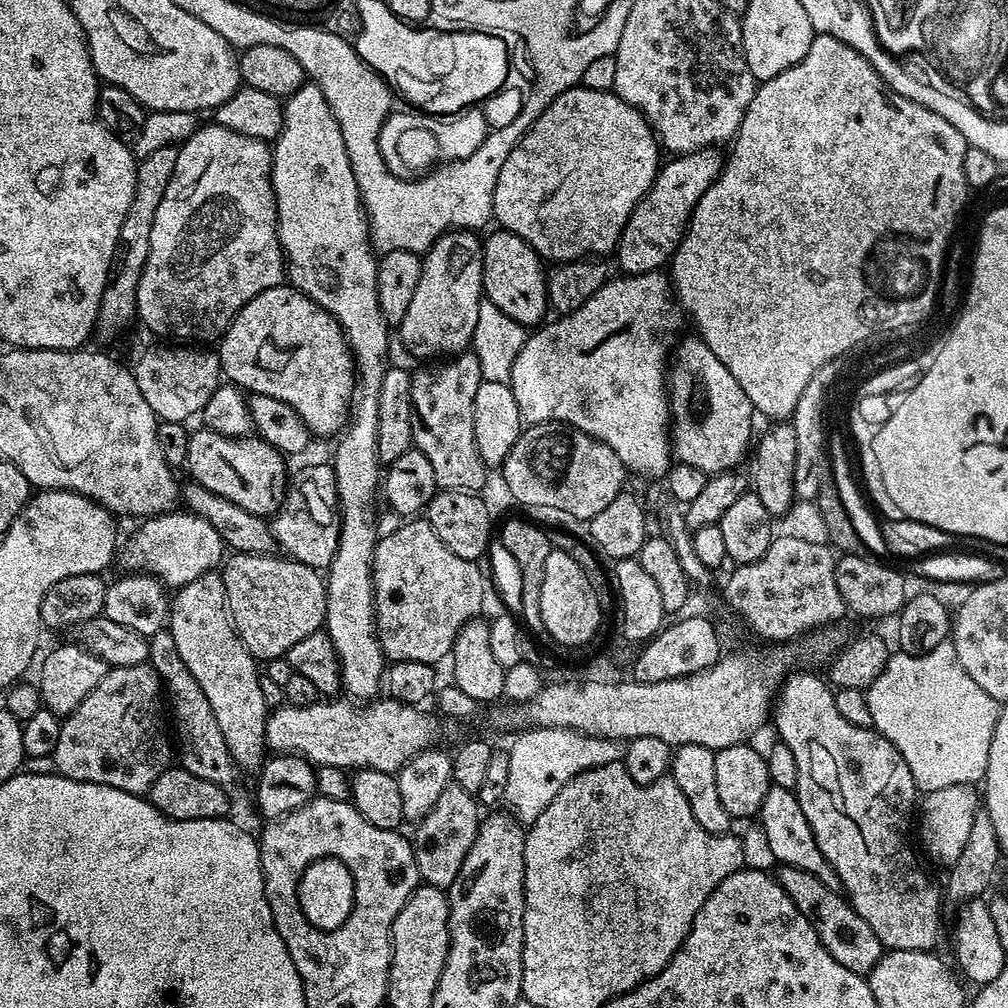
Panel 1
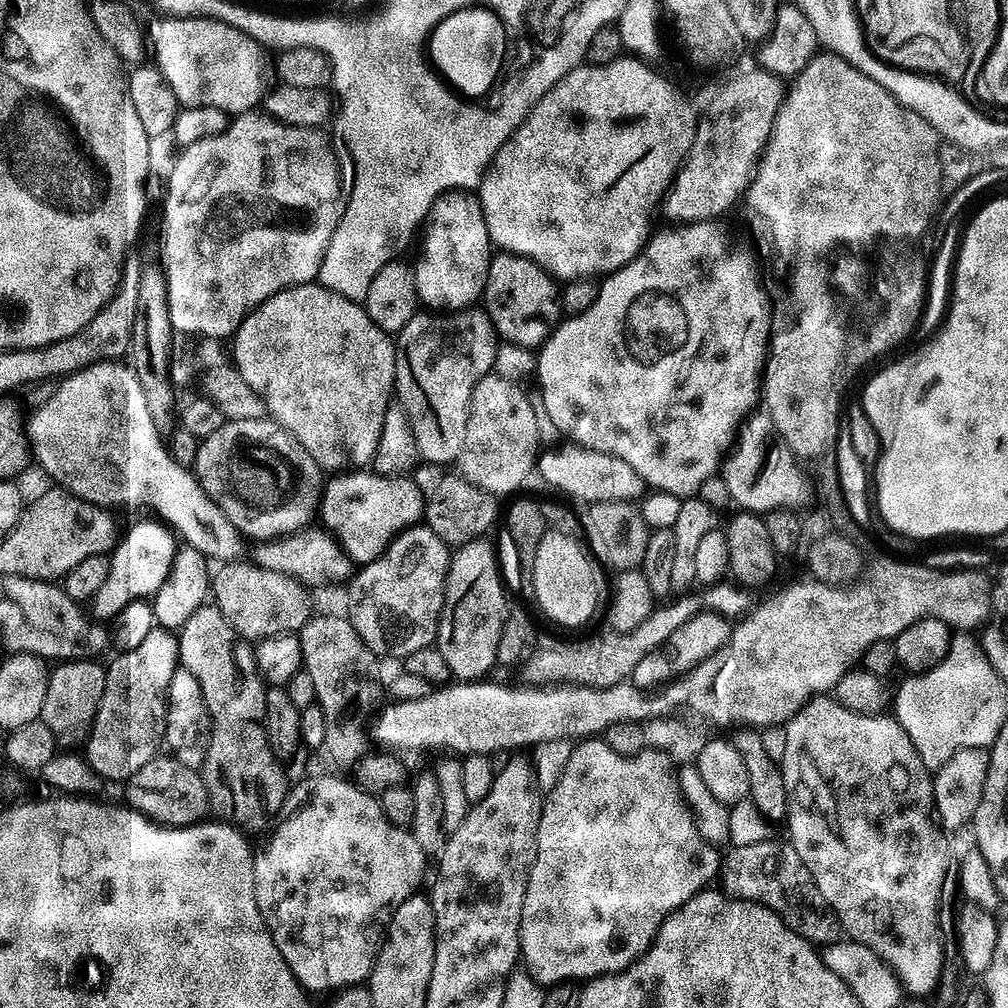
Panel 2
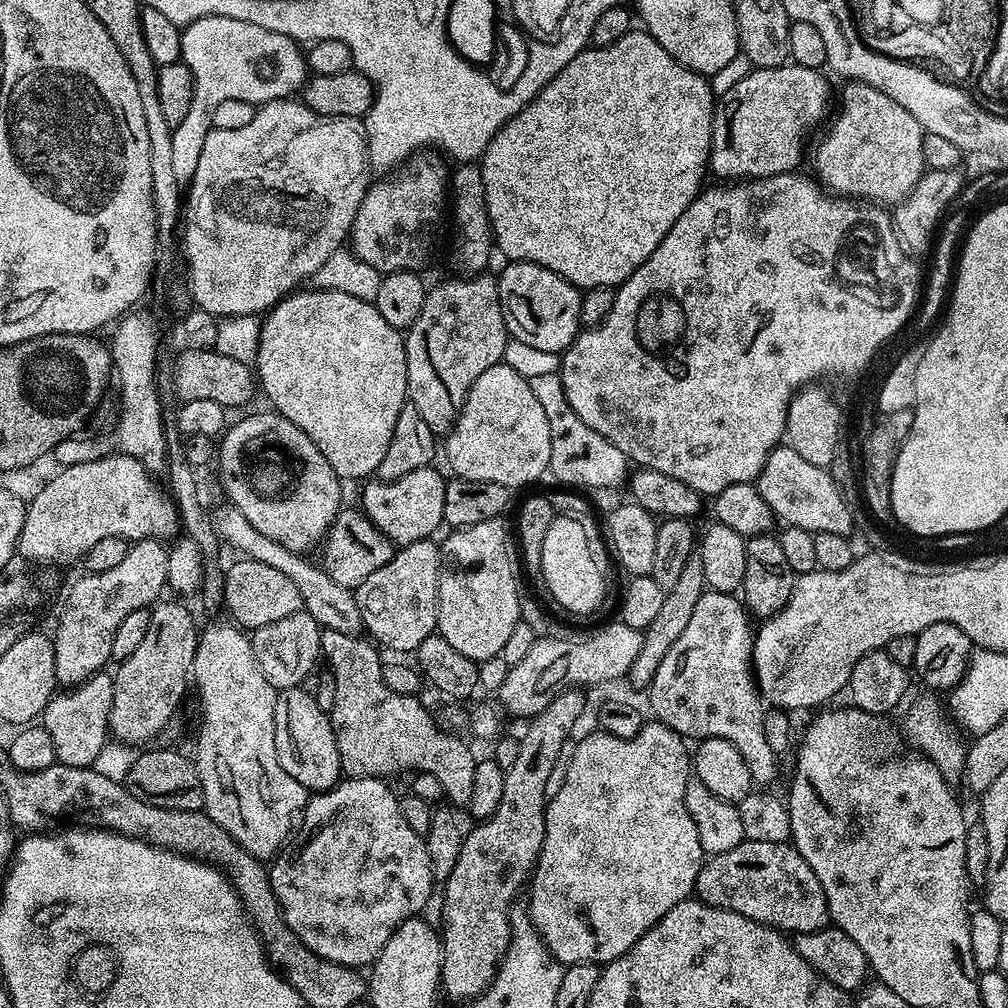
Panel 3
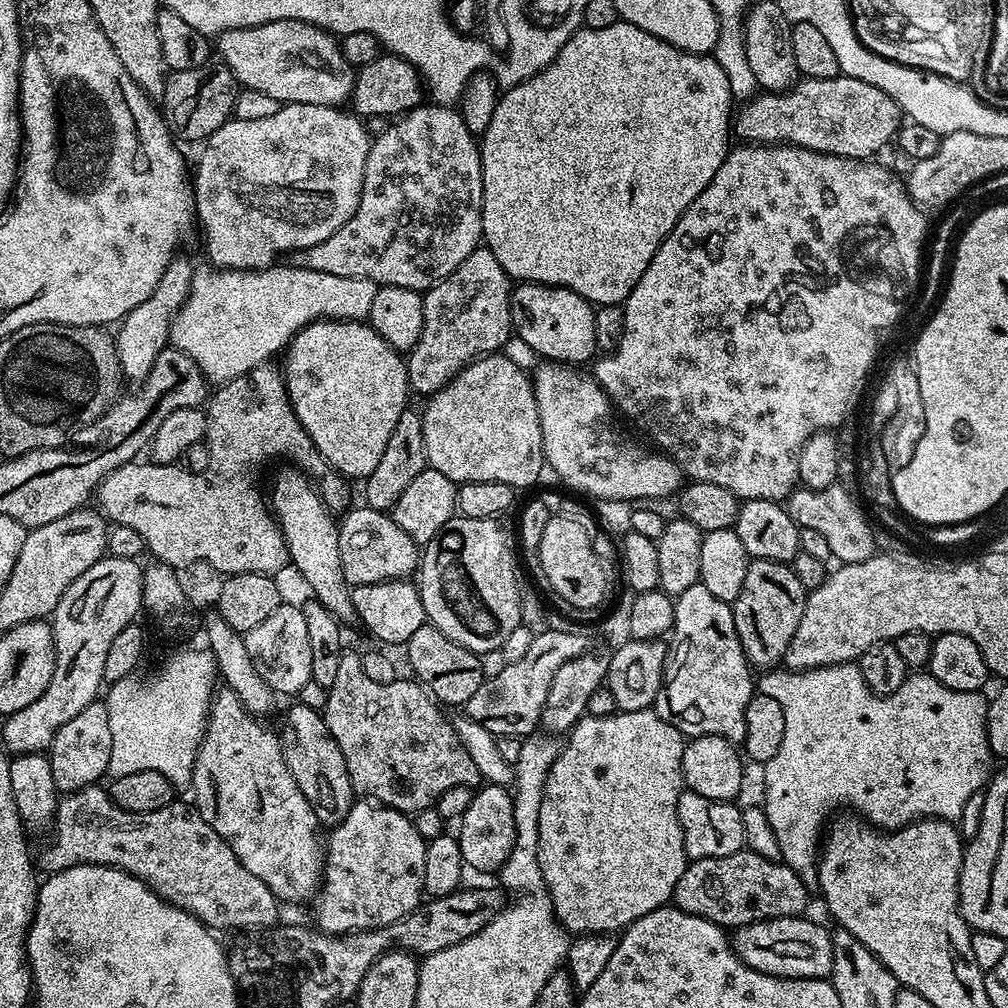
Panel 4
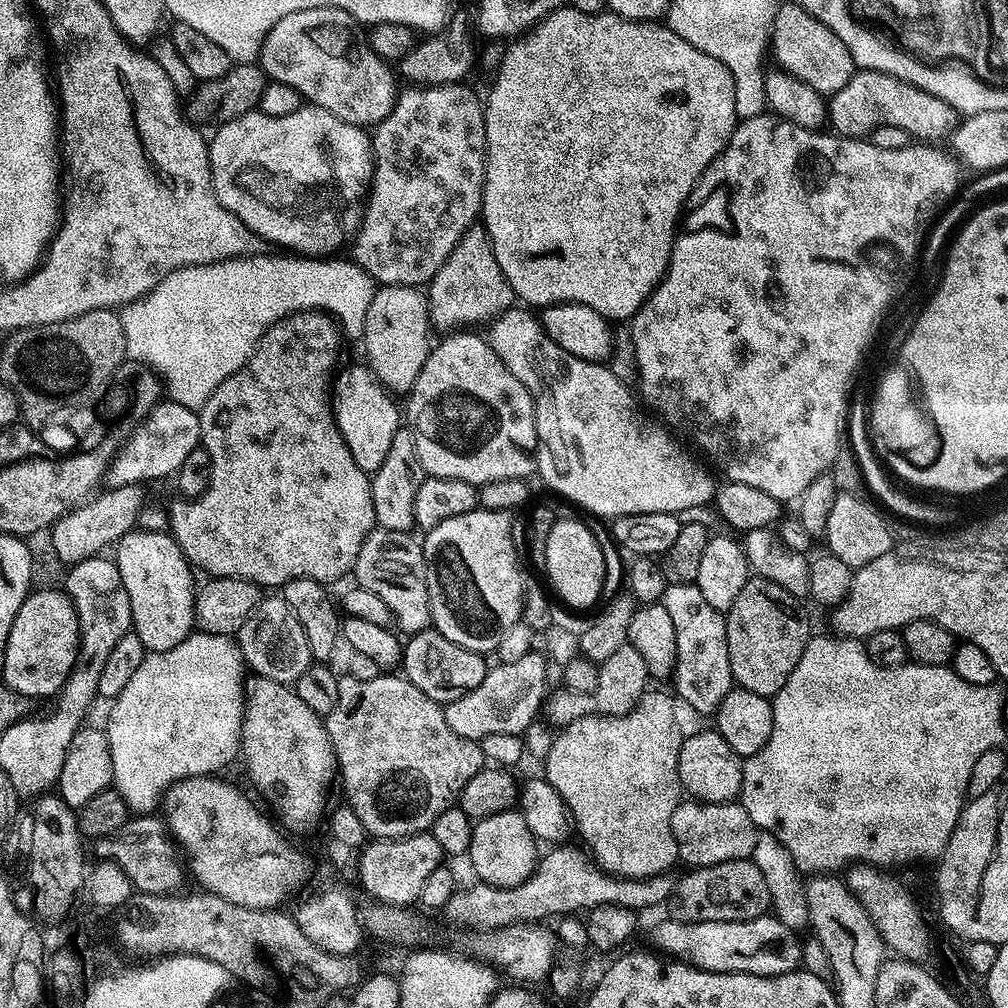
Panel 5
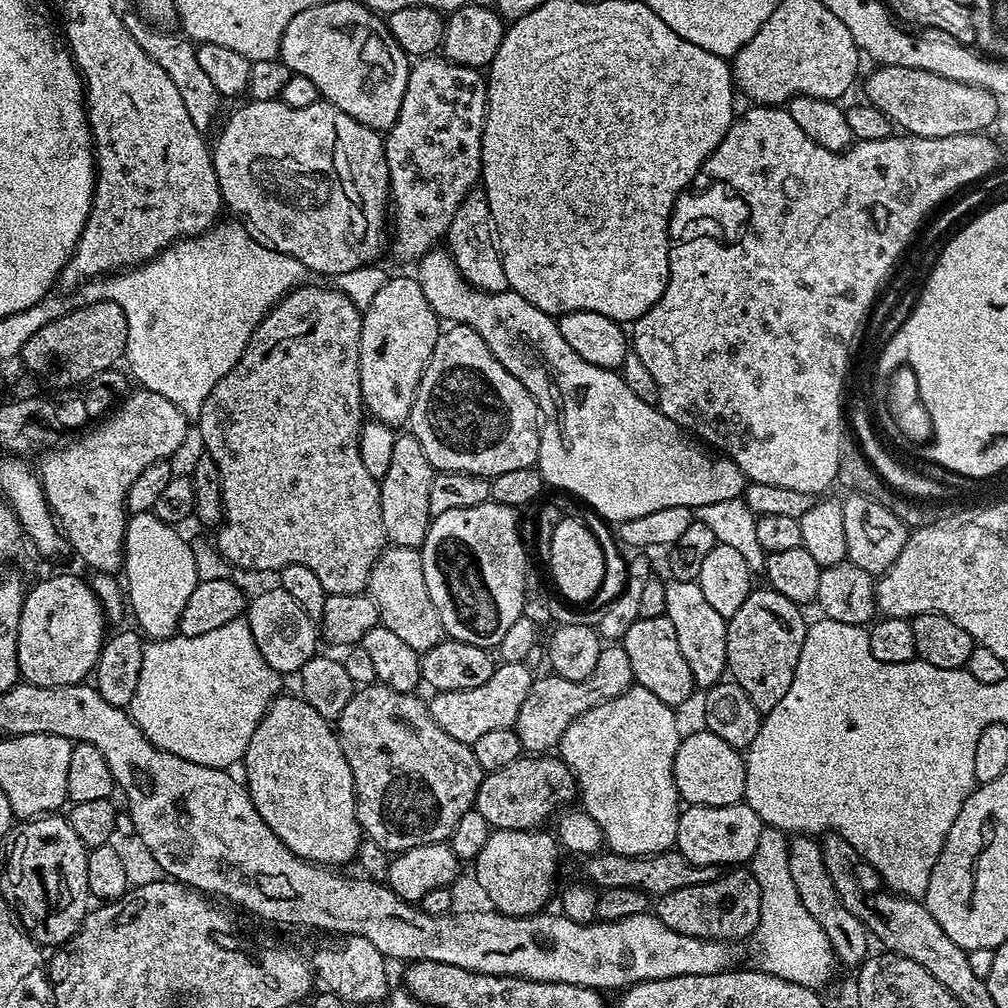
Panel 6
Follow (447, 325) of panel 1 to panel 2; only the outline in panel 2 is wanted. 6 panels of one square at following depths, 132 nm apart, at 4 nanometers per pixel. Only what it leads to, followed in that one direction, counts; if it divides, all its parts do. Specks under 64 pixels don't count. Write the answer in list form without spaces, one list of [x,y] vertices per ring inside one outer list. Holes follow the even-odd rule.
[[[466,190],[444,192],[428,211],[423,236],[420,261],[414,264],[417,301],[428,307],[425,309],[440,314],[453,314],[473,307],[483,297],[486,274],[494,255],[479,195]]]

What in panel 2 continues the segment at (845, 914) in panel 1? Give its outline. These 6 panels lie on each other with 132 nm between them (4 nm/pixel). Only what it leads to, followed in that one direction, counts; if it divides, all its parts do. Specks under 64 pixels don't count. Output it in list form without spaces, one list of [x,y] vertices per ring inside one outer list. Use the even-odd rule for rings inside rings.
[[[769,838],[766,841],[758,842],[756,845],[748,845],[742,848],[733,847],[730,852],[722,864],[722,880],[724,876],[725,885],[723,884],[723,887],[731,895],[766,905],[767,908],[779,914],[799,936],[806,938],[811,944],[827,946],[835,944],[841,939],[840,919],[835,914],[824,916],[826,905],[822,894],[812,880],[812,875],[806,866],[806,862],[802,862],[802,858],[798,858],[798,850],[794,850],[791,843],[784,842],[784,844],[779,844],[775,838]]]

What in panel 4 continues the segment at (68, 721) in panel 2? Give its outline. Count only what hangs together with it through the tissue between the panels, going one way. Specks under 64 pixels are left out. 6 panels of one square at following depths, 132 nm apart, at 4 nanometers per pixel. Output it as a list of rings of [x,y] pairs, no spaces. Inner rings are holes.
[[[98,698],[75,718],[70,718],[54,734],[52,747],[47,753],[50,770],[54,770],[54,782],[61,793],[83,793],[95,780],[105,779],[110,760],[110,718],[108,706]]]

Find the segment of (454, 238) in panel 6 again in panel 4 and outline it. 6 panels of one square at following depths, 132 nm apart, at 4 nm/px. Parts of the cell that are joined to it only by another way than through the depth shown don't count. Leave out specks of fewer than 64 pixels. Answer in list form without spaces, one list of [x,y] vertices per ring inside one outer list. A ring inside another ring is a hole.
[[[486,246],[475,248],[470,258],[466,258],[462,266],[458,266],[458,270],[454,270],[445,280],[439,280],[433,288],[423,293],[422,334],[406,356],[409,389],[413,393],[421,392],[421,397],[427,398],[446,387],[467,364],[473,364],[482,356],[499,353],[514,332],[509,295],[510,278],[502,270],[498,258],[494,258],[494,254]]]

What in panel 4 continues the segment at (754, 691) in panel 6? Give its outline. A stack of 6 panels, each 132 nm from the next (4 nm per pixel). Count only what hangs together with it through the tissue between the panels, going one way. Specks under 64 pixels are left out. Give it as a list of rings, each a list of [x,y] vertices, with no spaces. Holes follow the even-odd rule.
[[[752,560],[749,563],[742,590],[738,590],[738,598],[731,601],[734,630],[738,630],[738,642],[749,665],[768,670],[783,661],[794,638],[794,630],[802,620],[805,595],[802,583],[798,582],[788,564],[773,560]]]

